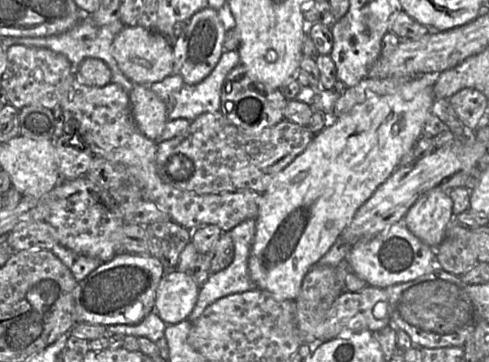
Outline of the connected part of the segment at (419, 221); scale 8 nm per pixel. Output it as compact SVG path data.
M434 187L417 199L402 221L411 233L436 250L453 219L452 208L453 201L449 192Z

